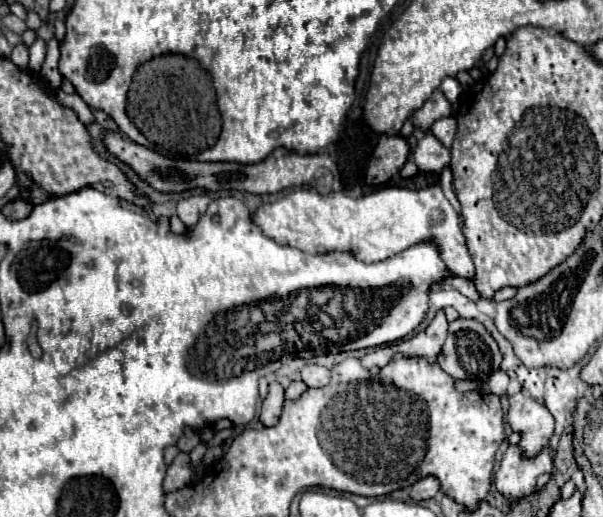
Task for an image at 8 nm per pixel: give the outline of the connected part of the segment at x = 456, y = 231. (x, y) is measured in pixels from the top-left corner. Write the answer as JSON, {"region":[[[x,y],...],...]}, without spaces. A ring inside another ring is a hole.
{"region":[[[440,185],[421,189],[387,186],[355,199],[355,187],[322,195],[310,187],[294,189],[276,203],[260,205],[252,213],[254,225],[270,239],[306,253],[352,251],[364,263],[384,261],[414,243],[430,239],[440,245],[440,253],[452,275],[474,279],[474,263],[460,229],[460,219]]]}

